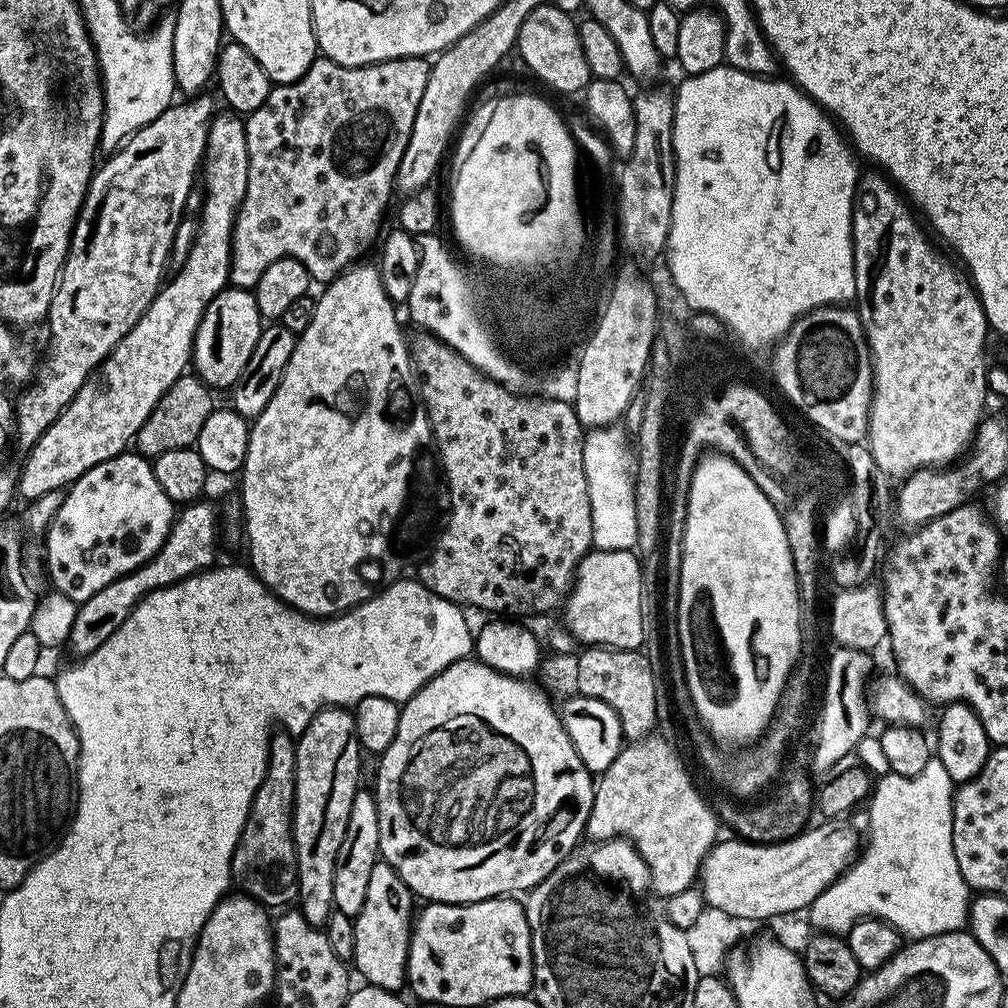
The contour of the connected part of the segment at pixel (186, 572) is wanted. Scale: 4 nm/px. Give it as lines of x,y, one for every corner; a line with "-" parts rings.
201,498
193,503
183,505
179,509
178,519
173,523
166,542
154,555
142,565
135,568
130,574
110,582
110,586
102,586
94,598
83,601
76,609
76,617
72,628
68,631
67,643
72,643
72,648
77,652
77,657
83,658
90,655
130,614
148,593
156,588
168,588
196,572
205,571
217,563
216,540
218,544
218,508
214,503
207,504
207,499

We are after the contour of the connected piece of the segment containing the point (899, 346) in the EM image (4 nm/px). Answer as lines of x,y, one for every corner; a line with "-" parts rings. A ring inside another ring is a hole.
861,175
859,177
856,186
856,204
852,207
852,245
854,246
854,274
856,275
854,304
860,314
864,336
868,339
868,354
872,357
872,405
868,411
866,443
868,449
874,454
877,473
885,472
888,476
903,478
921,466
951,465
957,458
963,457
966,449
971,445
986,412
984,399
989,399
990,396
988,390
989,365
984,364
984,343
987,342
988,336
990,337
990,329
980,296
972,287
971,279
955,263
952,265
928,241
929,233
922,227
921,221
914,215
907,199
901,195
887,175
876,175
880,176

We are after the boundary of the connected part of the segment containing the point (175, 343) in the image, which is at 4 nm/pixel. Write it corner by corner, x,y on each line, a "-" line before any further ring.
231,110
217,111
212,117
212,125
208,131
208,151
206,153
206,167
202,172
202,188
208,193
204,196
204,213
202,211
198,216
198,231
195,233
195,240
192,249
189,250
189,256
178,271
171,277
168,283
161,287
159,295
156,296
154,302
150,304
146,310
146,314
142,314
142,318
138,318
138,322
130,330
130,334
126,334
126,338
122,338
122,342
118,342
118,346
114,349
106,359
101,362
100,367
89,376
86,383
78,390
78,394
68,403
67,410
55,420
46,430
46,434
42,434
42,438
38,438
38,442
34,447
27,449
26,456
28,461
24,464
24,469
18,472
18,492
21,497
25,496
25,501
31,502
42,498
42,494
50,494
51,492
59,492
67,489
76,483
82,474
86,474
94,466
98,466
102,462
112,460
119,456
135,441
138,430
142,426
142,422
146,422
146,418
150,418
150,410
154,410
154,406
158,406
158,402
162,398
162,394
166,394
166,390
170,390
170,386
174,386
174,382
180,376
185,375
186,369
189,367
192,358
192,347
195,344
196,331
198,330
204,311
210,306
212,299
230,284
230,273
232,270
232,227
236,225
236,213
240,210
240,204
244,201
244,195
248,190
248,147
246,146
246,130
244,129
244,120
237,113

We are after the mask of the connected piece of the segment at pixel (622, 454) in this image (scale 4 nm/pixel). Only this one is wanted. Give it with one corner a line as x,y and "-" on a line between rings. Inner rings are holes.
620,426
593,428
584,438
584,469
586,486
590,498
590,518
592,519
592,548
598,552
606,550
632,550
640,543
638,538
638,518
636,517
636,486
634,483
634,452
628,449
629,433

